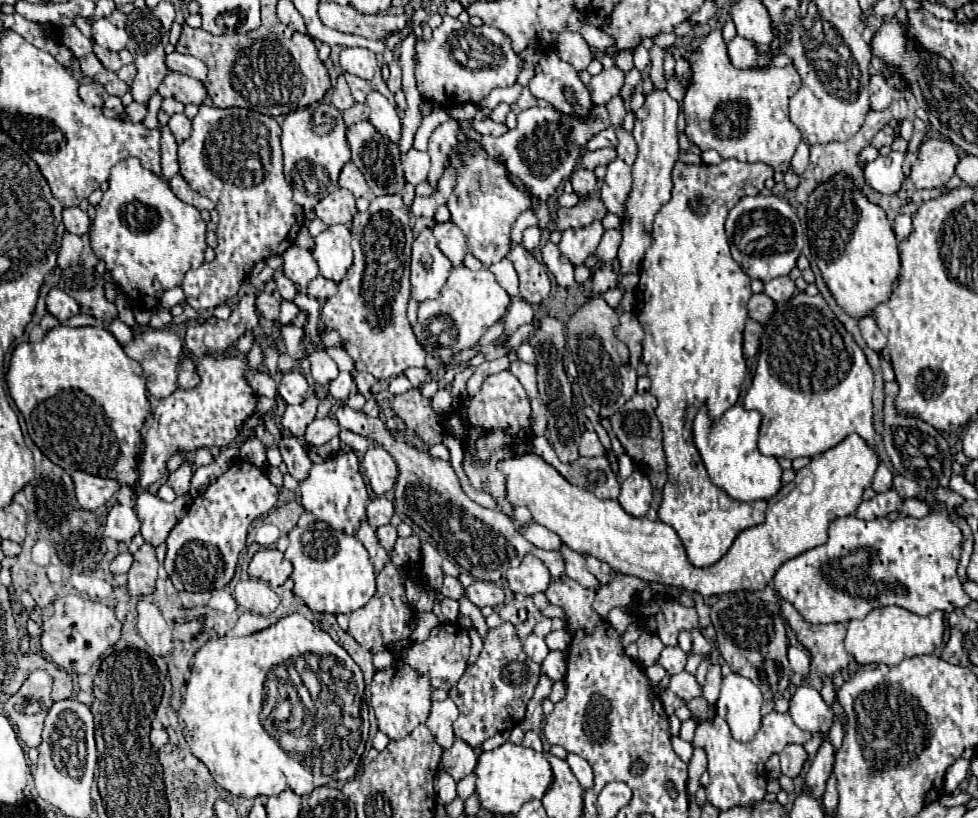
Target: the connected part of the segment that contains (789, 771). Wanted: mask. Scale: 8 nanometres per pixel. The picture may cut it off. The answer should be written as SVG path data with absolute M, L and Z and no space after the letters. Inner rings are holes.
M786 745L784 751L780 753L780 765L782 765L782 773L788 777L798 777L798 773L802 771L802 765L806 761L806 751L802 745Z

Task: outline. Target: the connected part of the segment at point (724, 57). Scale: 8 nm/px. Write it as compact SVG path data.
M712 31L692 53L690 57L692 67L692 79L686 89L686 97L682 101L684 115L686 115L686 137L696 143L702 151L704 149L716 149L722 159L736 159L742 163L766 163L774 167L776 171L786 173L792 161L792 155L796 151L796 145L800 143L802 135L788 119L788 101L790 97L800 89L800 75L794 67L770 67L766 71L740 71L734 69L726 45L722 39L722 31Z

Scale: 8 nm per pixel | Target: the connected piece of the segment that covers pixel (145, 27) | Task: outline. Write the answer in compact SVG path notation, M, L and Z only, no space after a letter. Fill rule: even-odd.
M160 1L156 9L134 9L130 15L128 15L128 21L126 21L126 31L130 35L130 41L128 41L128 51L134 57L134 65L138 67L138 73L134 77L134 83L130 85L130 91L132 91L132 97L136 103L140 105L148 105L150 97L158 91L158 85L160 81L164 79L164 75L170 71L164 63L164 45L168 43L168 33L170 33L170 25L174 21L174 7L170 3L164 3Z

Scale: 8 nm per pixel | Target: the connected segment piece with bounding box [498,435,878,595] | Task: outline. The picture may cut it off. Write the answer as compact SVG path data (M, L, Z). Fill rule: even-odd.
M846 437L840 445L810 461L808 469L812 477L804 477L802 469L796 473L794 483L782 487L774 497L770 497L766 521L742 531L728 553L710 567L694 567L688 561L684 545L670 525L628 515L618 501L598 499L590 491L568 483L538 455L522 455L500 461L498 469L506 475L510 503L514 507L526 505L532 511L534 521L556 533L570 549L598 557L614 571L624 575L684 587L686 591L696 591L700 595L720 595L740 589L764 589L782 563L812 547L824 545L828 541L828 525L838 517L856 513L858 505L862 503L864 489L872 485L876 465L878 457L862 437ZM804 479L812 481L810 491L802 489ZM746 581L750 587L746 587Z

